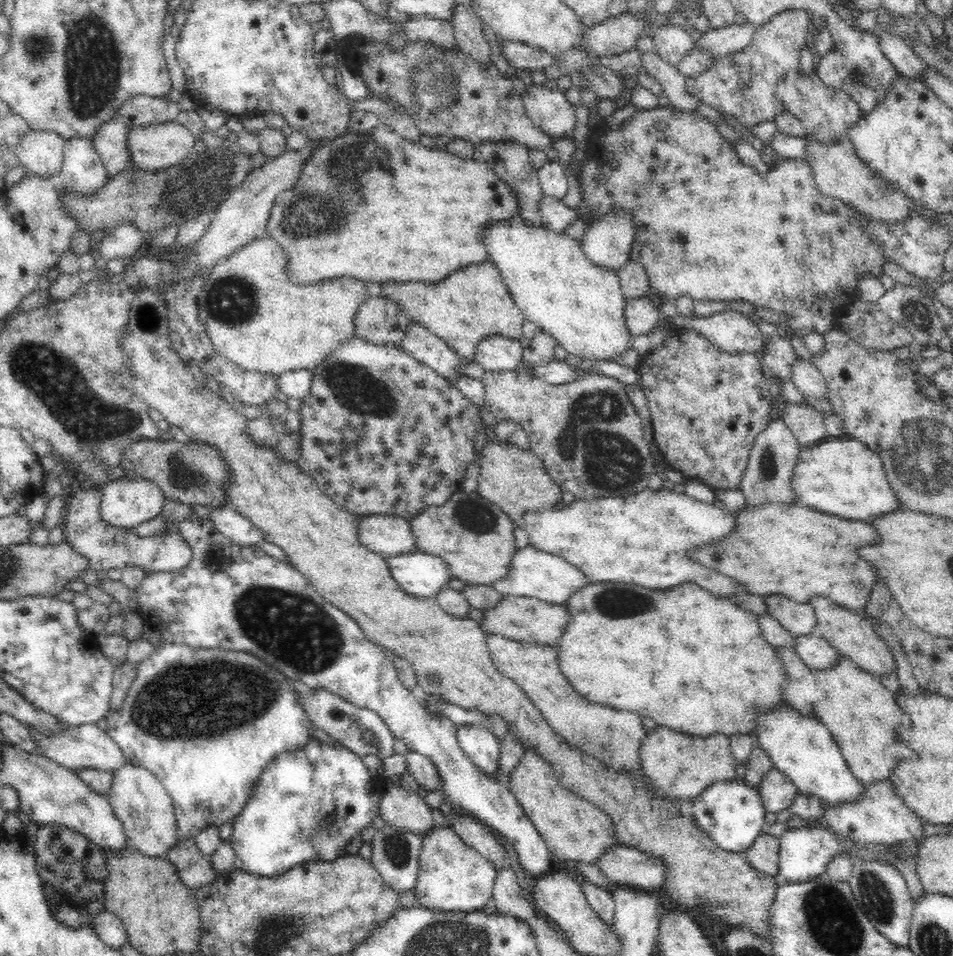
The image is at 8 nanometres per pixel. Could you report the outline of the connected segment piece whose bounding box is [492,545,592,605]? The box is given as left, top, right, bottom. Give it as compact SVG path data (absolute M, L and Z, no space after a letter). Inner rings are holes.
M531 545L516 552L514 558L512 558L512 567L513 570L507 579L492 584L492 587L502 597L508 595L530 597L545 603L564 605L568 603L572 595L592 584L591 578L584 574L584 570L576 568L570 561L544 552L544 550L536 549Z

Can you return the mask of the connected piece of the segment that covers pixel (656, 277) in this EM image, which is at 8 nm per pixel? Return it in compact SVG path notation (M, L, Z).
M668 107L652 108L652 110L637 111L629 120L623 122L622 126L614 128L605 126L604 132L598 134L598 146L600 152L588 156L578 166L577 179L582 194L580 206L575 208L579 218L586 212L591 214L591 220L596 221L600 216L616 210L616 208L630 209L636 223L638 232L630 249L629 260L637 262L644 267L649 278L650 295L656 300L671 301L680 296L691 296L698 302L712 302L712 300L748 300L748 302L764 308L769 308L775 314L786 313L789 320L782 322L782 327L788 335L796 334L804 336L810 332L830 331L836 326L836 320L840 317L840 306L845 308L857 300L858 282L864 276L872 275L880 278L880 270L884 266L884 245L874 233L868 232L868 225L860 225L859 213L851 212L850 205L844 201L828 198L816 188L816 180L812 167L802 159L783 159L772 168L771 172L759 174L756 169L744 165L736 154L736 149L730 145L718 133L714 121L701 116L696 111L680 112L680 110Z

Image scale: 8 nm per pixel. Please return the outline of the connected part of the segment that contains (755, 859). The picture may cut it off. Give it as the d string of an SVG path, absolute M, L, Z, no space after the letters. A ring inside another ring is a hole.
M764 832L743 855L756 870L774 877L779 872L778 853L779 838Z

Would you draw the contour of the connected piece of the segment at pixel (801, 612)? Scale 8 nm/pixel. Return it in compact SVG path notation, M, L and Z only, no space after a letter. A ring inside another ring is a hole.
M782 595L765 596L767 614L775 618L792 636L814 634L818 619L814 605L790 600Z

